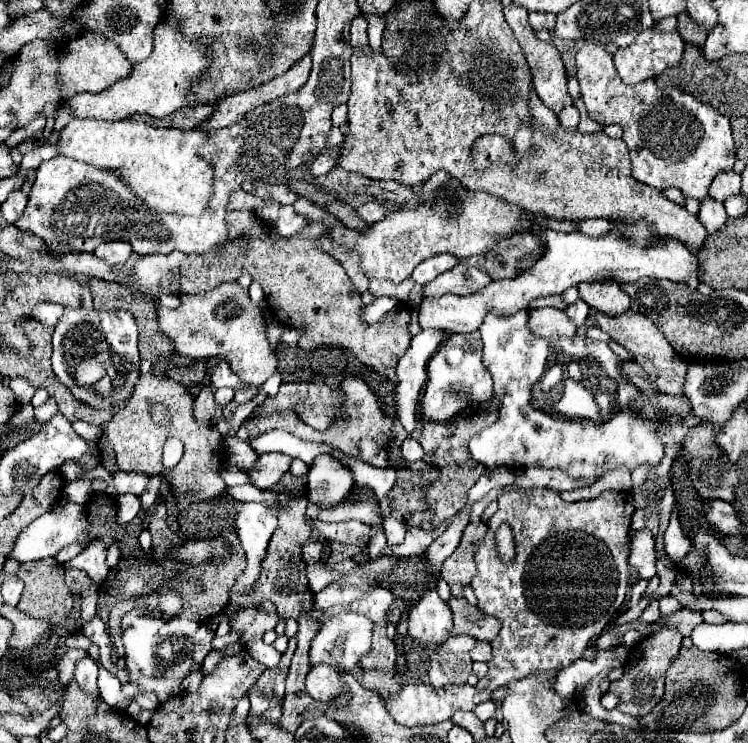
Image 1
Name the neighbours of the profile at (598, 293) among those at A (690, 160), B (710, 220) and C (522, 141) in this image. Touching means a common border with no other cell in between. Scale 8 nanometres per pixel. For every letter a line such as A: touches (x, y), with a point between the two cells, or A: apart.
A: apart
B: apart
C: apart

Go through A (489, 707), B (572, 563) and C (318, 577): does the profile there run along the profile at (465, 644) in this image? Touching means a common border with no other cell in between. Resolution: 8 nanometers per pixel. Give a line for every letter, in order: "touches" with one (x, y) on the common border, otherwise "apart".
A: apart
B: touches (446, 685)
C: apart

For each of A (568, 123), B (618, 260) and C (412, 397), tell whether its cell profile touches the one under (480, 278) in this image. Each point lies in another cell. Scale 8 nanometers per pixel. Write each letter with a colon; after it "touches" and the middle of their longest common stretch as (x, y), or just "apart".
A: apart
B: touches (459, 294)
C: apart

